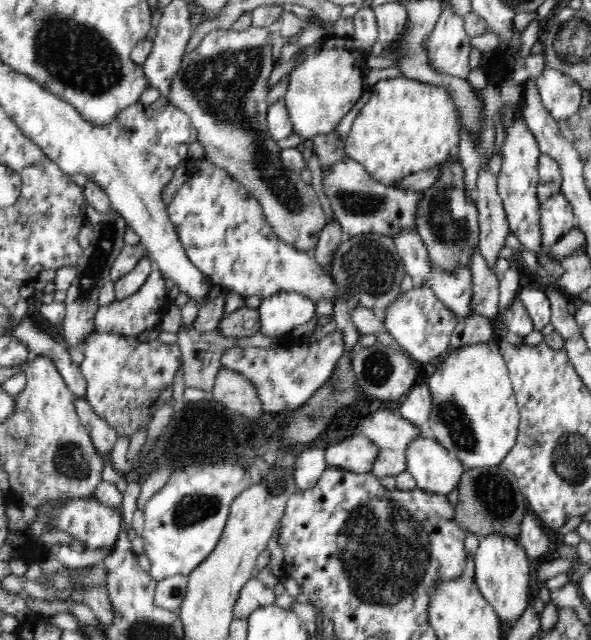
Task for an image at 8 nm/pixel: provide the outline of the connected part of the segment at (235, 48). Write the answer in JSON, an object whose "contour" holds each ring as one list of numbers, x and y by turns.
{"contour":[[250,25,243,31,230,29,209,32,193,52,182,58,181,66,170,86,168,99,190,117,197,132,197,140,204,146,205,158,241,182,260,203,274,234,280,240,295,246,296,250,312,254,318,244,320,232,326,226,327,216,311,185,302,181,300,172,281,163,281,148,269,134,266,94,270,89,267,86,268,78,274,68,272,46,268,42,270,31,269,27]]}

